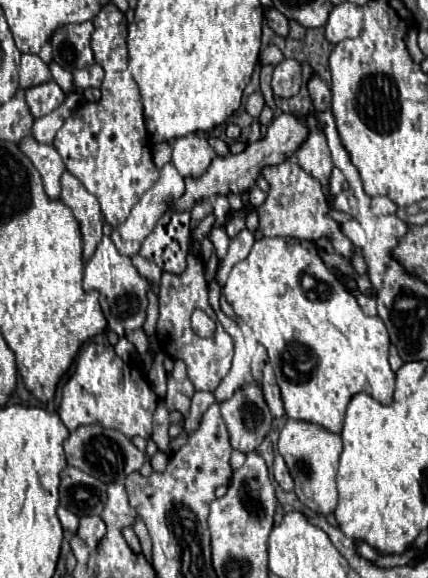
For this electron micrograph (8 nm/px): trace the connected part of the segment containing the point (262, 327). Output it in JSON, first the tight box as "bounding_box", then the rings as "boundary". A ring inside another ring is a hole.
{"bounding_box":[223,237,395,433],"boundary":[[[263,237],[263,239],[255,241],[255,245],[253,245],[249,257],[243,259],[243,261],[239,261],[239,263],[231,269],[231,275],[229,275],[229,279],[227,279],[225,287],[223,287],[223,295],[225,295],[225,299],[229,301],[229,305],[233,307],[235,315],[241,317],[241,319],[253,329],[253,335],[257,337],[257,341],[259,341],[261,345],[265,345],[265,349],[267,349],[267,353],[269,353],[269,363],[271,363],[271,367],[273,367],[273,371],[275,371],[275,379],[277,379],[277,385],[279,385],[279,389],[281,389],[285,413],[287,413],[289,419],[315,423],[315,425],[321,425],[323,429],[327,429],[327,431],[331,431],[331,433],[339,433],[339,431],[341,431],[341,425],[343,425],[345,409],[347,409],[347,405],[349,405],[349,401],[351,401],[353,395],[357,395],[357,393],[367,393],[367,395],[371,395],[373,399],[377,399],[381,405],[391,405],[391,401],[393,401],[393,391],[395,391],[395,373],[393,373],[391,367],[389,367],[389,335],[387,335],[387,329],[385,329],[385,325],[383,325],[383,321],[381,321],[379,317],[369,317],[369,315],[365,315],[365,313],[361,311],[357,299],[341,285],[341,281],[333,275],[333,271],[321,261],[321,257],[317,255],[315,245],[309,245],[309,243],[287,243],[287,241],[281,239],[281,237],[273,237],[273,239]],[[305,275],[313,277],[313,281],[315,281],[309,291],[305,291],[303,285],[301,285],[301,281],[303,281]]]}

